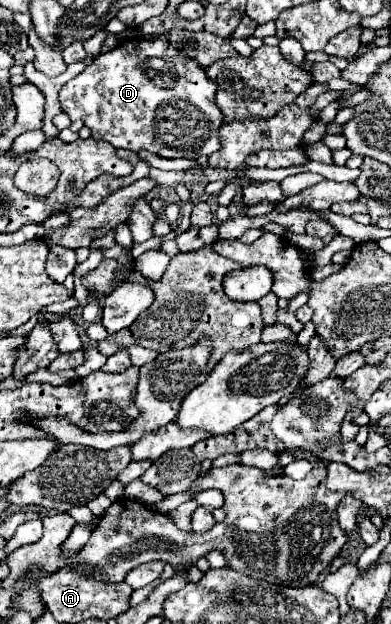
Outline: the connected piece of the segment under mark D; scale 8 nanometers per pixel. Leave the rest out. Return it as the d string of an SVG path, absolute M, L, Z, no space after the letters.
M156 36L156 38L146 38L146 40L144 38L126 38L114 50L110 50L106 54L100 54L90 66L86 66L86 70L82 74L78 74L68 84L64 84L62 90L60 90L60 104L62 104L62 112L66 112L70 116L70 120L78 118L92 130L92 138L106 140L114 148L128 148L128 150L134 150L134 152L146 148L148 152L152 152L152 154L156 154L160 158L194 158L196 160L202 154L210 156L210 154L220 150L220 126L224 122L224 116L222 116L222 112L220 112L220 108L216 106L216 100L214 100L216 98L216 90L218 90L218 86L216 86L214 80L208 78L206 70L194 58L188 58L178 48L174 48L168 42L166 36Z

